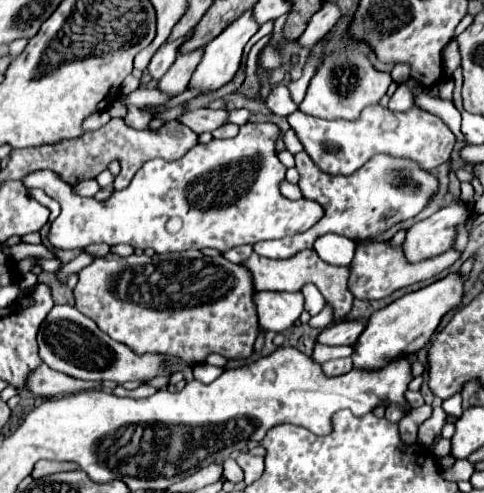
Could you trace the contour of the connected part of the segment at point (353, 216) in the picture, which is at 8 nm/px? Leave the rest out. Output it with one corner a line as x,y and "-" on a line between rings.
305,150
295,154
295,162
299,170
299,188
303,196
317,200
323,206
325,216
299,236
281,238
275,242
257,242
253,248
259,256
291,258
305,248
313,248
313,242
327,232
335,232
359,240
375,238
377,234
391,228
393,224
417,216
421,208
427,204
429,196
437,190
437,180
429,172
421,170
413,162
391,158
385,154
373,156
369,162
365,162
359,170
355,170
349,176
333,176
321,172

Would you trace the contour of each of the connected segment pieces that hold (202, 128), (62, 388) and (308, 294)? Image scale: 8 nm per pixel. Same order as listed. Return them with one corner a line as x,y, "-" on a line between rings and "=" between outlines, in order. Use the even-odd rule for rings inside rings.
201,108
201,110
193,110
193,112
185,112
179,120
187,126
191,126
191,130
195,130
197,134
203,132
213,132
219,126
227,124
229,112
227,110
211,110
211,108
=
47,364
39,366
39,370
31,374
31,392
43,398
73,394
79,390
91,390
91,388
101,388
101,382
85,382
85,380
61,374
59,370
49,368
=
305,286
303,288
303,296
305,296
305,310
315,316
325,308
325,298
319,294
319,290
315,286

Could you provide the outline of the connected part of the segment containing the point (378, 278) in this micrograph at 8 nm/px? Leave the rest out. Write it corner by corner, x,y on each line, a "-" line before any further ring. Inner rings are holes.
377,240
359,242
357,250
355,250
355,258
349,264
349,290
359,300
379,300
399,288
405,288
409,284
437,276
441,270
449,268
457,260
457,256
459,256
459,252
455,252
451,248
449,252
439,254
435,258
427,258
421,262
409,262
403,252
403,246
391,246
391,242
377,242
-
431,260
433,260
435,270
431,270

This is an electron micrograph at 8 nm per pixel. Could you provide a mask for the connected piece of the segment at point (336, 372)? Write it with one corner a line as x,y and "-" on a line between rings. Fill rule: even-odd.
339,358
339,360
331,360
323,364
323,372
327,376
341,376
341,374
347,374
351,368
353,368
351,358
343,358
343,360

